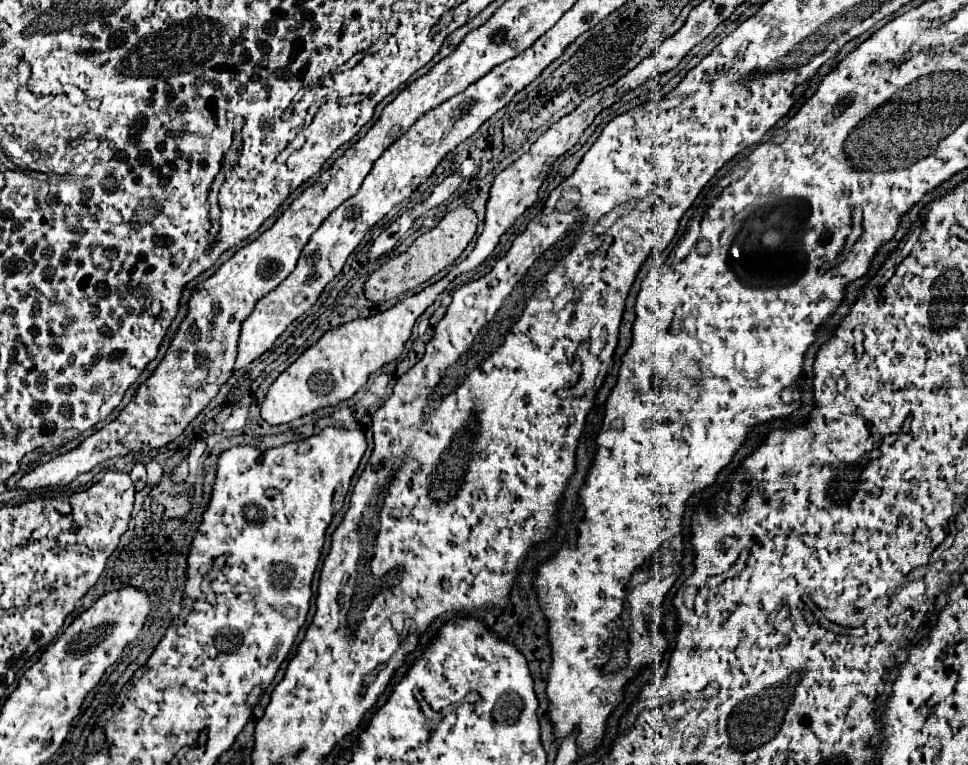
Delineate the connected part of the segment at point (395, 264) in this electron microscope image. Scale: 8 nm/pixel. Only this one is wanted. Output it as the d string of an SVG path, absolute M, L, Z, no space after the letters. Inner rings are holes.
M459 207L451 213L447 213L439 225L435 229L431 229L429 233L421 235L405 253L391 257L381 269L377 269L365 283L365 295L371 301L387 301L387 299L395 299L401 293L429 281L433 275L441 273L443 269L447 269L449 265L453 265L453 261L465 251L465 247L471 243L471 239L477 233L477 215L473 209L469 207Z

